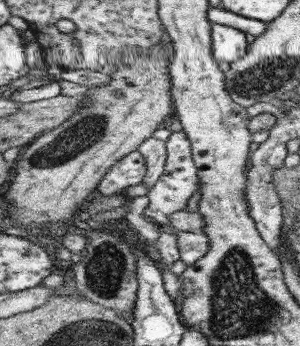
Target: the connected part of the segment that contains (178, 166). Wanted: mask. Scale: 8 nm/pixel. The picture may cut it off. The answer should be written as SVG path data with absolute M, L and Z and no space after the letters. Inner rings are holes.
M182 130L180 132L173 133L167 139L168 146L168 158L165 168L165 173L161 175L161 178L157 181L157 184L149 190L147 196L149 198L149 204L144 209L144 216L149 216L155 220L155 224L161 227L161 232L156 245L161 254L162 262L167 264L167 269L163 270L164 285L169 293L169 296L174 301L177 301L180 292L182 291L182 284L180 281L180 275L171 273L169 266L177 258L180 259L180 250L178 249L178 240L176 226L173 225L173 214L179 211L185 211L187 208L187 202L191 200L191 196L197 192L199 188L200 176L198 173L198 167L192 154L192 140L187 137L187 134Z

